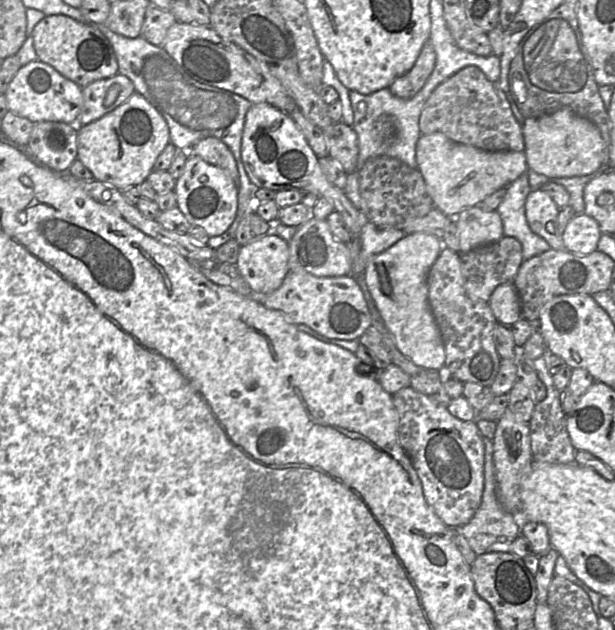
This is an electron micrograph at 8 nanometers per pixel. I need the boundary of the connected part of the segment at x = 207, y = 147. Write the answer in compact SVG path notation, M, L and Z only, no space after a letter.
M204 138L198 141L190 151L192 156L199 156L206 162L220 167L238 184L238 169L234 155L220 139Z

